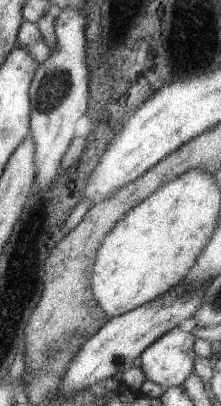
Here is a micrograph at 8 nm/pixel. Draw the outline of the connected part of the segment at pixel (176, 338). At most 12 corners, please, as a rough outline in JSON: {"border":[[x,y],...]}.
{"border":[[174,327],[140,355],[146,379],[163,390],[194,368],[196,339]]}

